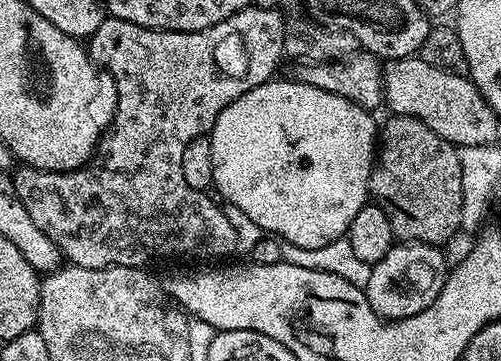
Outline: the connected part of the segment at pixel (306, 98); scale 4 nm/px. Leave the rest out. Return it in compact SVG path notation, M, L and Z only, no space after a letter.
M275 78L271 82L236 97L232 105L228 105L218 114L216 125L210 130L208 136L212 145L212 177L216 191L219 191L244 218L251 219L262 230L259 232L270 237L277 237L283 244L291 243L300 249L320 249L324 245L332 245L332 241L343 238L350 230L352 217L356 217L356 213L360 213L360 209L368 202L370 175L374 172L380 127L377 122L374 124L375 116L365 111L360 105L344 97L336 97L336 93L328 93L324 89L316 89L307 83L287 79Z

